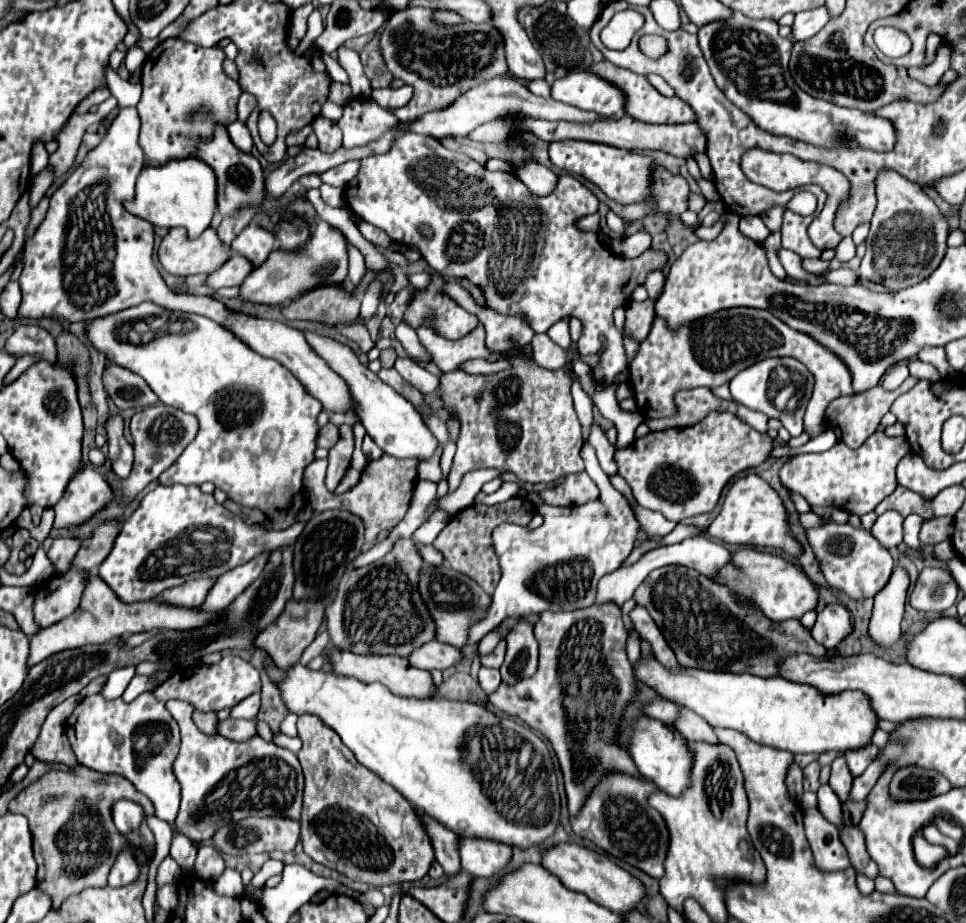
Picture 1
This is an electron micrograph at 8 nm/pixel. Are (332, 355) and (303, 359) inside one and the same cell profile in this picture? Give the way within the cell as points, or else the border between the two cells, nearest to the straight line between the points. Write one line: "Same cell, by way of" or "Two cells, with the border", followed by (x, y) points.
Two cells, with the border (303, 332), (305, 341), (308, 342), (313, 353), (318, 354), (328, 364), (329, 369), (332, 369), (333, 373), (339, 374), (341, 381), (344, 381)

